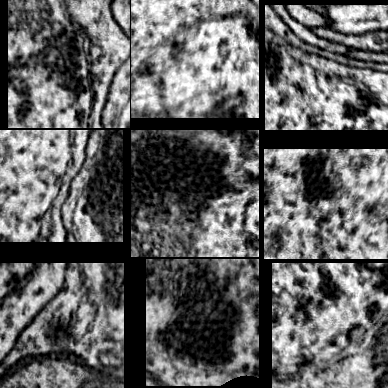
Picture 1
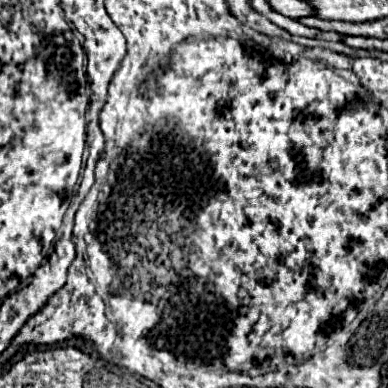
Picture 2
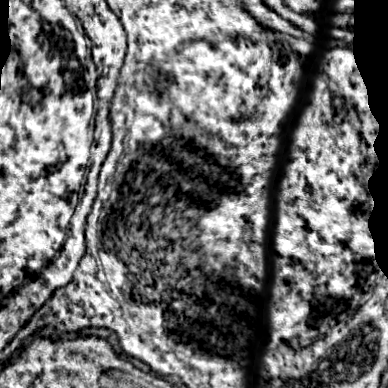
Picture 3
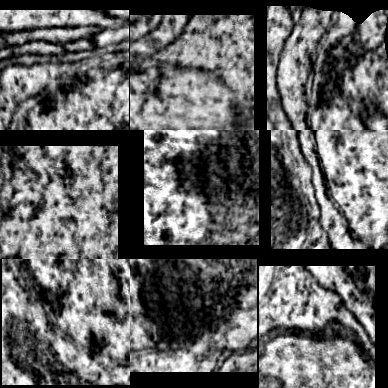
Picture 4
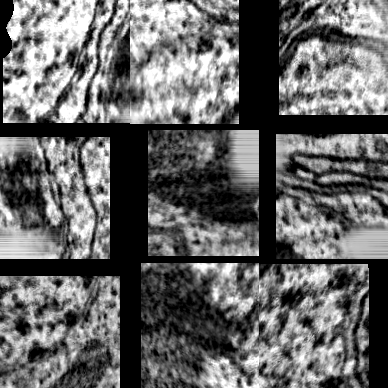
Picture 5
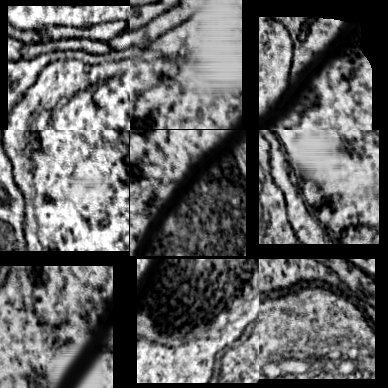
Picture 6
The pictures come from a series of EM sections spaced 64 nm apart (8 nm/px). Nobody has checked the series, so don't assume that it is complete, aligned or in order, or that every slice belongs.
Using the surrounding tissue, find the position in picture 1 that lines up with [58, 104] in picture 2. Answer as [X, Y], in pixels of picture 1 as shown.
[64, 101]

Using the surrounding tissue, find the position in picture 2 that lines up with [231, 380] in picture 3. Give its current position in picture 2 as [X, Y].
[206, 382]

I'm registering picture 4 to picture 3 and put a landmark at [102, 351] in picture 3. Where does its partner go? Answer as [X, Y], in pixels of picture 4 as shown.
[284, 356]

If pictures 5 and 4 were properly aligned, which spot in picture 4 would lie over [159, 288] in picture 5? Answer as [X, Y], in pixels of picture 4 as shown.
[254, 151]

